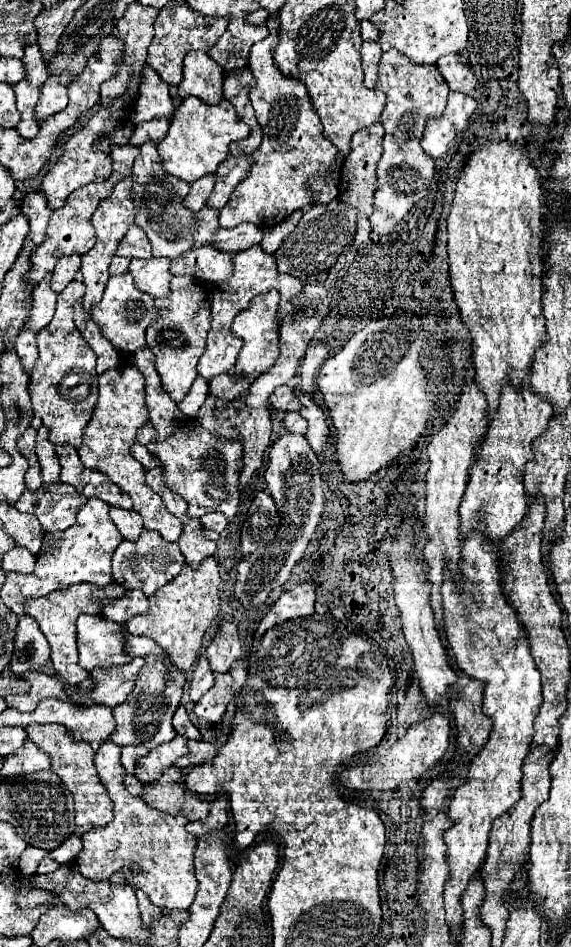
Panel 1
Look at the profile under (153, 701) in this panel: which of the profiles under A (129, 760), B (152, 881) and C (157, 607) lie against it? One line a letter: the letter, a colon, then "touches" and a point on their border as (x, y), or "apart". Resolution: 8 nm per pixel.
A: touches (132, 745)
B: touches (114, 743)
C: touches (180, 669)

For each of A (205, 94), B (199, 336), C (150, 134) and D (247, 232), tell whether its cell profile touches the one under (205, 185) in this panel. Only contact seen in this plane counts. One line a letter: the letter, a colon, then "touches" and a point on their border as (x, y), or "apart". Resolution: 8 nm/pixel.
A: apart
B: apart
C: apart
D: apart

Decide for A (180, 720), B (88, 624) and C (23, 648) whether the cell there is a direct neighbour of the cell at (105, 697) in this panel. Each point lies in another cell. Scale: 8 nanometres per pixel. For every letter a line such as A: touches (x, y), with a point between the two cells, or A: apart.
A: apart
B: touches (111, 664)
C: apart

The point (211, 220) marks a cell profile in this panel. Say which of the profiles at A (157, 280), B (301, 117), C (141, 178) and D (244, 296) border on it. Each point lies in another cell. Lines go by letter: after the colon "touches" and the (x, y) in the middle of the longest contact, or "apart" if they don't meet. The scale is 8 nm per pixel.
A: apart
B: touches (219, 218)
C: touches (196, 229)
D: apart

